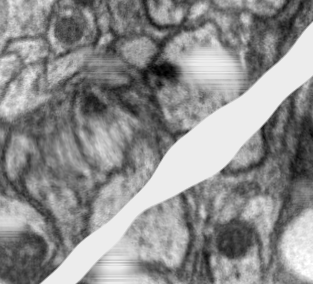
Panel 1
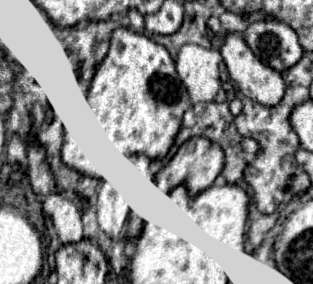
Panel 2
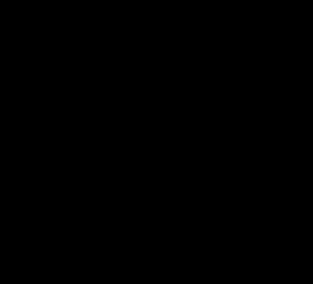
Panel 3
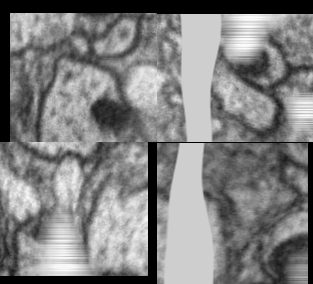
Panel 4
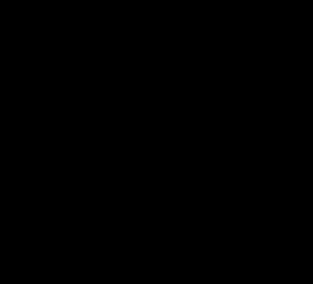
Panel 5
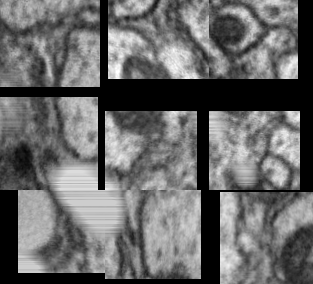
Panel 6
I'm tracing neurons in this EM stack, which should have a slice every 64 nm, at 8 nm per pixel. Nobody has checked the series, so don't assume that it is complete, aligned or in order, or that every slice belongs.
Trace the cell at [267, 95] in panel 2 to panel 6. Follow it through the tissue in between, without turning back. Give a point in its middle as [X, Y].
[200, 18]

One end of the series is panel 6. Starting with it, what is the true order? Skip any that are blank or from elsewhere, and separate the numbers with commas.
6, 2, 4, 1

